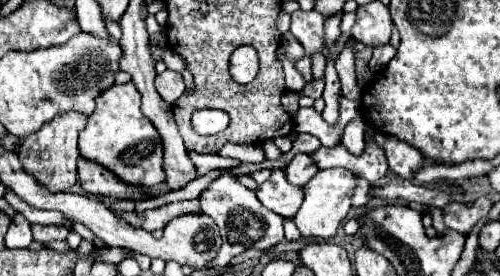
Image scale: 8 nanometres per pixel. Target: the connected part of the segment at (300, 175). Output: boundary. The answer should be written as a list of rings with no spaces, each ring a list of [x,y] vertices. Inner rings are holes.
[[[299,152],[291,162],[289,166],[285,168],[285,174],[287,174],[287,180],[291,180],[291,184],[296,186],[302,186],[307,183],[307,180],[311,176],[317,174],[317,164],[313,162],[313,158],[305,152]]]

